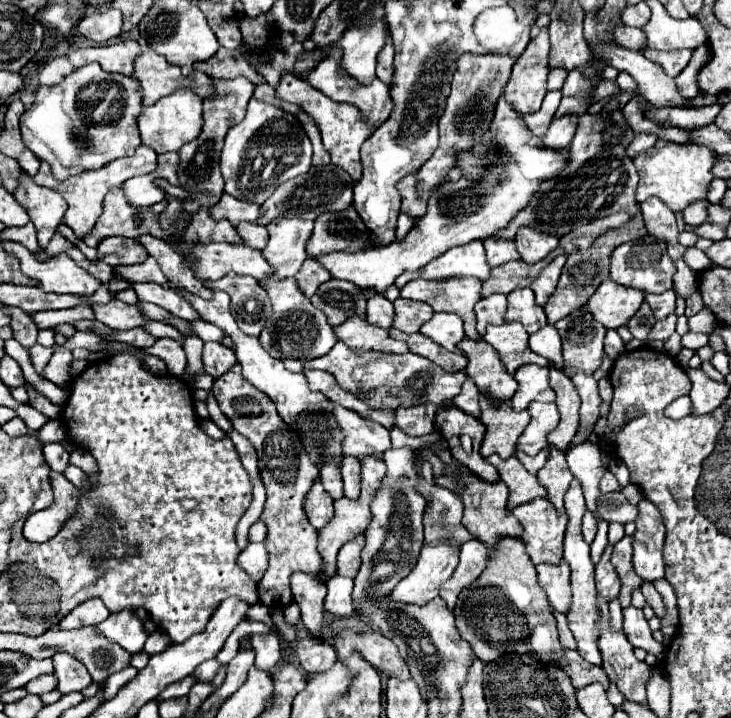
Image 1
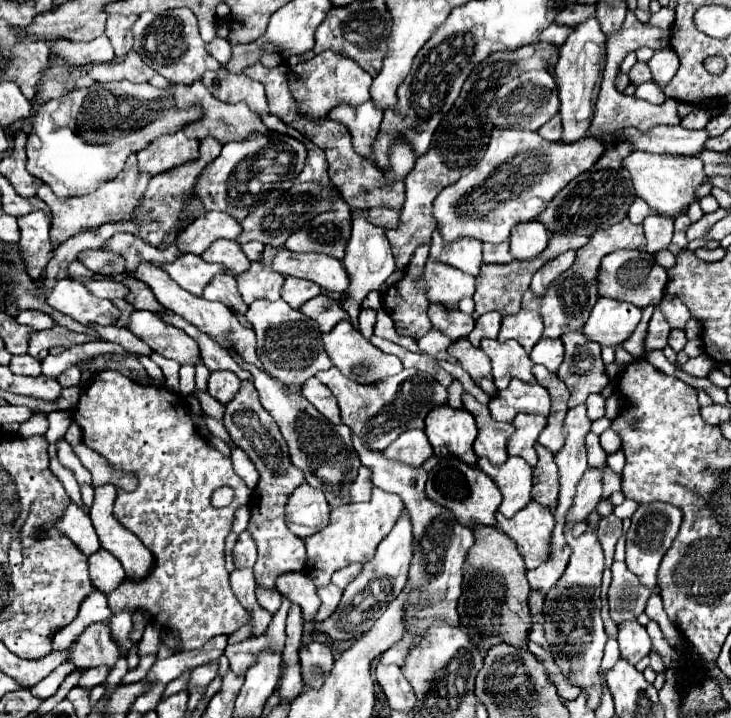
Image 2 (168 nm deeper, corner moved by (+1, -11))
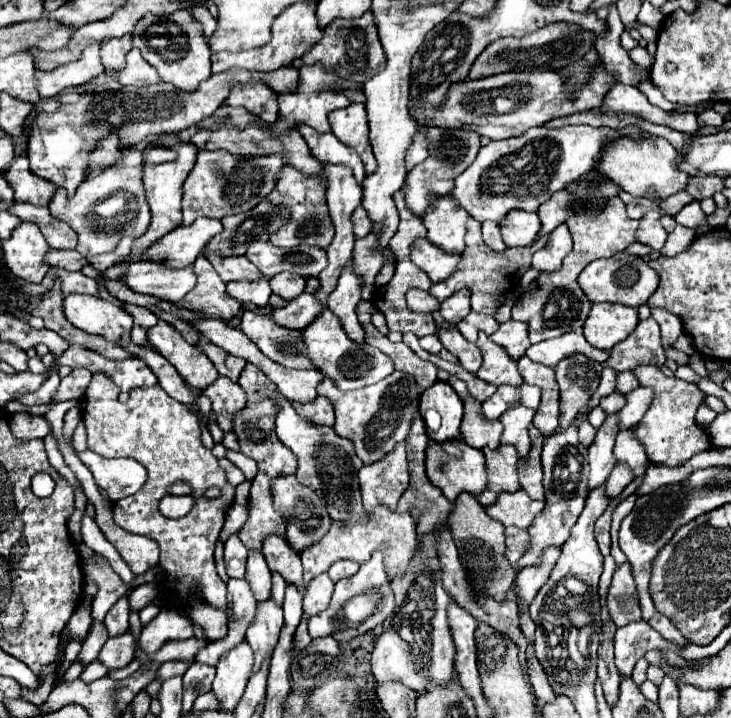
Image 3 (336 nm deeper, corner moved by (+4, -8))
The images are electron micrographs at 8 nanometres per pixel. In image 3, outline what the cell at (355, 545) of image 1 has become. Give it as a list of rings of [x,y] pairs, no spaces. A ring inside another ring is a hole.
[[[340,560],[340,562],[336,562],[336,564],[330,566],[328,576],[330,576],[334,582],[338,582],[338,580],[342,580],[342,578],[348,578],[348,576],[356,574],[358,568],[360,568],[360,564],[352,562],[352,560]]]

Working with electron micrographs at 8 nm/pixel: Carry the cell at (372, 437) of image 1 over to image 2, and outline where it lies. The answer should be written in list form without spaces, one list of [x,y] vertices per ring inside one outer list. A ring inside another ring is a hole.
[[[353,435],[353,445],[355,451],[359,453],[359,459],[365,467],[373,469],[373,485],[387,491],[387,493],[397,493],[403,501],[405,507],[409,505],[409,515],[413,523],[413,559],[411,559],[411,569],[409,569],[409,585],[411,589],[417,589],[425,595],[415,595],[403,617],[405,625],[405,635],[399,643],[395,643],[391,649],[387,649],[381,657],[379,663],[395,663],[403,667],[411,647],[415,647],[415,639],[431,627],[431,623],[445,621],[451,623],[453,627],[459,627],[459,615],[457,615],[457,599],[461,595],[461,583],[463,583],[463,563],[467,557],[467,551],[473,543],[473,531],[463,527],[455,515],[451,515],[445,507],[439,507],[439,503],[427,499],[425,484],[428,479],[428,472],[421,467],[411,467],[403,465],[399,461],[385,459],[383,453],[369,451],[357,435]]]

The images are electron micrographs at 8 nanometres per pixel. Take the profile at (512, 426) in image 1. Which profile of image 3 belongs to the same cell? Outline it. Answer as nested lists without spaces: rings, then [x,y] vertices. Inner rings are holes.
[[[450,376],[450,386],[456,390],[460,400],[464,402],[464,442],[470,444],[472,448],[498,448],[500,446],[500,436],[502,436],[502,422],[500,420],[488,420],[482,414],[482,406],[472,394],[466,390],[466,384],[458,380],[456,376]]]

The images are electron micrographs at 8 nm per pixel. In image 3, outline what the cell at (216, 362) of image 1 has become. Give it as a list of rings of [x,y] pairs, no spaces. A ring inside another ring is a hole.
[[[218,376],[204,394],[212,400],[212,412],[218,418],[218,426],[226,432],[232,430],[232,412],[244,408],[244,390],[226,376]]]

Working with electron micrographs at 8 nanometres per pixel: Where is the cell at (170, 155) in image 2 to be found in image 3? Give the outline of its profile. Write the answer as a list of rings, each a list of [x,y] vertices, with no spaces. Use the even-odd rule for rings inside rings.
[[[168,134],[168,136],[160,136],[156,138],[154,142],[150,142],[146,148],[144,148],[144,154],[154,148],[154,146],[160,146],[160,148],[168,148],[172,152],[176,152],[176,160],[174,162],[166,162],[166,164],[144,164],[142,166],[142,184],[144,184],[144,192],[146,192],[146,202],[150,206],[150,212],[152,212],[152,222],[146,230],[144,236],[140,236],[132,248],[132,254],[124,260],[132,260],[132,256],[136,256],[136,252],[140,252],[140,248],[146,248],[150,246],[154,240],[162,238],[164,234],[168,234],[170,230],[174,230],[176,226],[180,226],[180,220],[182,220],[182,210],[180,210],[180,200],[182,200],[182,184],[184,180],[188,178],[190,170],[194,168],[196,164],[196,154],[198,154],[198,148],[190,142],[184,142],[180,140],[176,134]]]

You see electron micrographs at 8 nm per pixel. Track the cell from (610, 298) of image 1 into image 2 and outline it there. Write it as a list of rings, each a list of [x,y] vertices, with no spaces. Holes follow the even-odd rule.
[[[601,297],[591,311],[583,333],[587,335],[587,339],[593,339],[603,347],[615,347],[631,337],[639,321],[641,309],[637,309],[635,305]]]

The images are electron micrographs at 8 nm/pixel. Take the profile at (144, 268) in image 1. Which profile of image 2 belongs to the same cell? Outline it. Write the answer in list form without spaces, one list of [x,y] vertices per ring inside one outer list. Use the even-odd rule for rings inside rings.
[[[93,279],[93,281],[87,281],[85,287],[93,295],[97,295],[99,299],[109,299],[109,301],[127,295],[127,287],[121,285],[121,283],[117,283],[117,281],[97,281],[97,279]]]

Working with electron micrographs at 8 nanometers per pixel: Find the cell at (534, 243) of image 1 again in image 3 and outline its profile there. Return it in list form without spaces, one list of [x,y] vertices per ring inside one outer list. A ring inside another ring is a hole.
[[[510,212],[508,220],[504,220],[504,224],[500,224],[502,230],[502,238],[506,242],[506,246],[530,246],[538,232],[540,232],[540,218],[534,212]]]

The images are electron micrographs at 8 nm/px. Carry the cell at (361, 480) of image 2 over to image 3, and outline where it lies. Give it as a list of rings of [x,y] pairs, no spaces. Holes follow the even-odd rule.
[[[398,442],[384,458],[374,464],[362,466],[358,472],[362,504],[366,512],[376,508],[376,504],[386,504],[396,508],[396,502],[408,488],[408,444]]]

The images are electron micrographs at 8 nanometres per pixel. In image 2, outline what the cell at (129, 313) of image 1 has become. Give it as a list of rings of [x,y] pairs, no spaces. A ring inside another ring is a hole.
[[[135,311],[127,329],[143,339],[155,353],[175,359],[179,365],[197,365],[201,361],[197,343],[185,331],[165,323],[151,311]]]

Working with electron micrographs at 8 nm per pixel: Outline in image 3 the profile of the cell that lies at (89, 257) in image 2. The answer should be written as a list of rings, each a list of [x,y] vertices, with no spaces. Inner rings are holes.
[[[50,250],[46,254],[46,262],[64,270],[82,270],[88,264],[88,260],[82,258],[82,254],[76,250]]]

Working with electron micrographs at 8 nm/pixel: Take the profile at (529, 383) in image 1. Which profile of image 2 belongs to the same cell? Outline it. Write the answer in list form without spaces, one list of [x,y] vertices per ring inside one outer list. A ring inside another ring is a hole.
[[[511,379],[509,387],[499,391],[489,401],[489,411],[495,421],[513,421],[517,413],[549,415],[549,393],[541,385],[529,385],[519,379]]]

